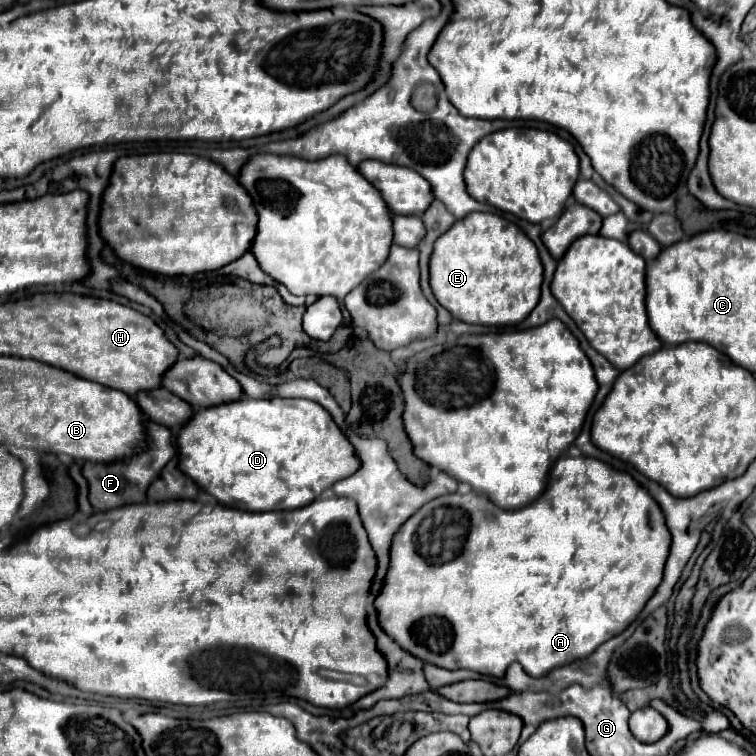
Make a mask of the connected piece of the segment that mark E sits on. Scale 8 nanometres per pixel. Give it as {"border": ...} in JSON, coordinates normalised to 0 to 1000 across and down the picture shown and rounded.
{"border":[[[623,280],[604,291],[589,310],[575,317],[567,347],[567,376],[578,399],[597,413],[599,421],[618,429],[642,431],[679,431],[692,426],[713,399],[718,373],[718,349],[710,336],[710,325],[700,320],[679,294],[647,280]]]}

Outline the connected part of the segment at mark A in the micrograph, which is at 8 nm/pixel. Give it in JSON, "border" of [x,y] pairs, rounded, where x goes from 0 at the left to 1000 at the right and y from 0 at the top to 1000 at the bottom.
{"border":[[[742,603],[734,608],[734,614],[726,622],[726,638],[721,651],[710,661],[705,661],[702,667],[687,675],[663,675],[655,667],[649,667],[642,656],[631,656],[631,651],[589,653],[560,667],[552,675],[552,680],[538,685],[538,690],[522,704],[517,714],[515,754],[507,778],[496,791],[496,804],[501,812],[501,828],[509,833],[509,839],[520,844],[533,860],[538,860],[549,870],[557,870],[560,876],[567,878],[604,876],[604,878],[578,878],[578,881],[591,886],[618,884],[655,897],[665,897],[671,884],[679,876],[687,876],[700,894],[716,897],[726,892],[731,884],[755,878],[766,870],[776,870],[798,849],[824,836],[851,807],[853,796],[864,788],[869,770],[874,770],[874,754],[880,751],[882,733],[885,733],[885,701],[880,696],[874,672],[864,664],[864,659],[858,659],[856,648],[848,648],[848,643],[832,627],[811,622],[795,608],[776,606],[776,603],[766,603],[766,606]]]}

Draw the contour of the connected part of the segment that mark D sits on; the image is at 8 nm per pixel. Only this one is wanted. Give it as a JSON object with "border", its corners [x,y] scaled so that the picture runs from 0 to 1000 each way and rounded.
{"border":[[[321,524],[316,529],[263,542],[253,550],[234,574],[237,622],[247,627],[266,648],[276,651],[295,669],[321,677],[358,677],[401,672],[427,648],[438,646],[451,632],[464,630],[475,619],[470,595],[440,558],[438,548],[411,529],[353,526],[337,529]]]}

